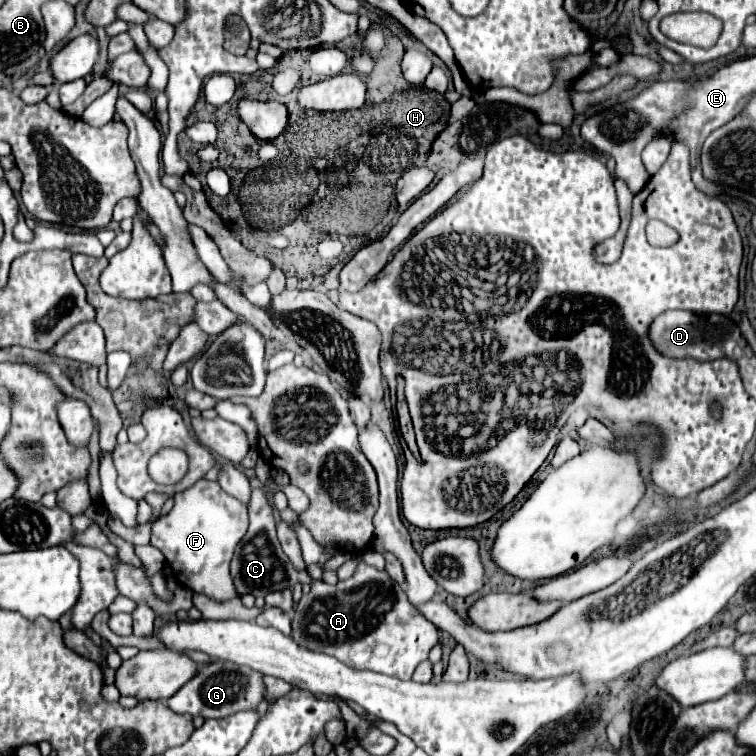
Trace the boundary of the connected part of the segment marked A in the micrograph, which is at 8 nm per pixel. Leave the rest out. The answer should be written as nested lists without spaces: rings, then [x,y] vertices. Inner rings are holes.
[[[360,554],[356,556],[358,570],[352,578],[326,584],[322,580],[312,578],[312,590],[308,596],[302,596],[298,606],[294,608],[292,618],[292,640],[298,642],[298,646],[304,646],[312,652],[322,652],[338,658],[346,666],[360,668],[360,670],[372,670],[386,676],[394,676],[400,680],[410,680],[416,666],[428,658],[430,648],[440,640],[440,630],[428,622],[420,610],[408,602],[408,596],[400,588],[398,582],[394,582],[386,572],[380,572],[368,564],[362,562]]]

